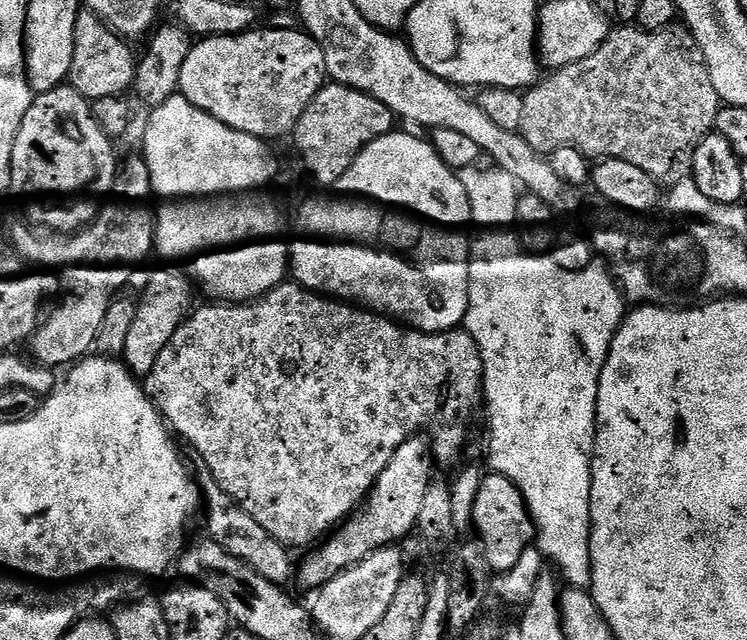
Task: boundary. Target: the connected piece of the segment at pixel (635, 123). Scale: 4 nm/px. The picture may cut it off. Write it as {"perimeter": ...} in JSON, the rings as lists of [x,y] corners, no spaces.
{"perimeter":[[[639,26],[613,27],[606,42],[590,58],[549,71],[523,97],[519,133],[535,152],[549,154],[559,147],[574,147],[588,158],[626,159],[664,186],[691,177],[694,154],[702,138],[715,129],[722,107],[718,90],[710,82],[710,70],[700,43],[684,26],[657,32],[647,32]]]}

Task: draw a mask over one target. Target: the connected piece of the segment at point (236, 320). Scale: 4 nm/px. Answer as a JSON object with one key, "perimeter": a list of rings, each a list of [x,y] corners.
{"perimeter":[[[295,282],[279,284],[258,300],[208,303],[212,304],[206,305],[205,308],[197,307],[188,319],[183,320],[178,326],[174,338],[166,342],[162,354],[158,354],[154,370],[146,377],[146,388],[170,425],[171,431],[185,445],[188,443],[196,447],[197,454],[204,459],[203,467],[212,471],[222,490],[228,492],[236,503],[278,542],[285,546],[308,543],[311,545],[325,534],[331,533],[337,525],[357,511],[358,505],[376,485],[382,470],[386,470],[386,462],[390,462],[394,450],[398,450],[398,446],[402,446],[402,442],[406,442],[412,436],[419,436],[425,430],[430,433],[437,465],[452,464],[463,454],[464,447],[468,444],[468,431],[472,428],[472,419],[485,403],[484,363],[480,347],[470,333],[463,330],[418,332],[387,315],[365,310],[355,303],[339,298],[329,298],[319,292],[309,292],[307,288]]]}

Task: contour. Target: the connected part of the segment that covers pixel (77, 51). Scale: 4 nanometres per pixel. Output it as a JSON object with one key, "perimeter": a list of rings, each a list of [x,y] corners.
{"perimeter":[[[81,10],[74,26],[74,62],[70,77],[71,87],[76,88],[89,100],[124,96],[136,83],[138,56],[132,53],[127,39],[112,31],[93,12]]]}

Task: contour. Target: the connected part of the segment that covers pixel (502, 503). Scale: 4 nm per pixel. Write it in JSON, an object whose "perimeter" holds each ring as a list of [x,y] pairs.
{"perimeter":[[[488,474],[481,479],[478,498],[474,502],[472,524],[476,528],[478,540],[484,544],[486,557],[493,573],[499,574],[510,570],[510,566],[522,558],[522,550],[533,547],[537,539],[536,526],[532,522],[532,514],[528,511],[528,503],[524,500],[515,480],[499,474]]]}

